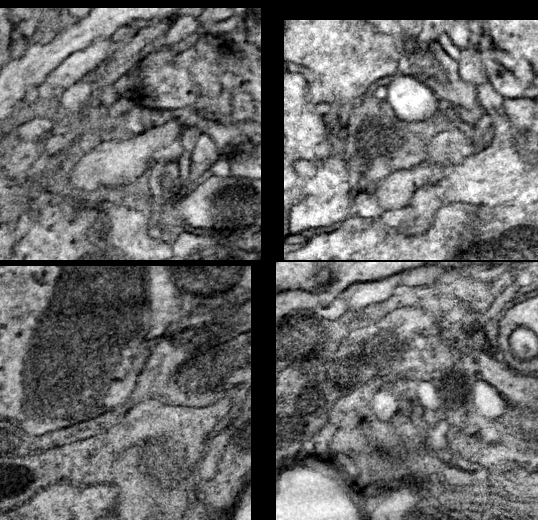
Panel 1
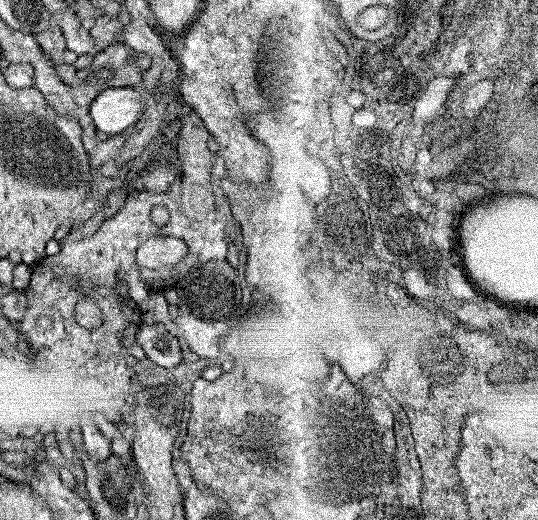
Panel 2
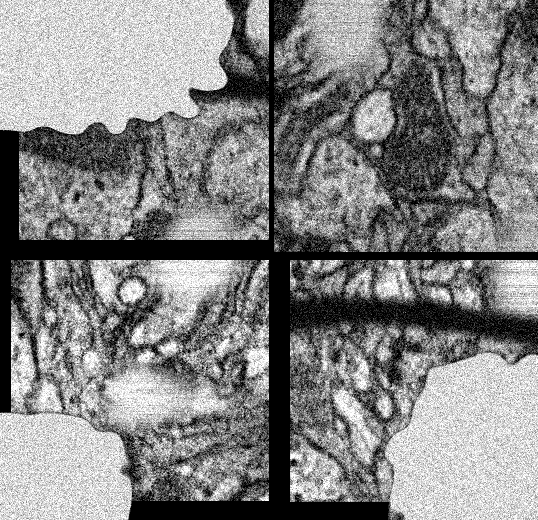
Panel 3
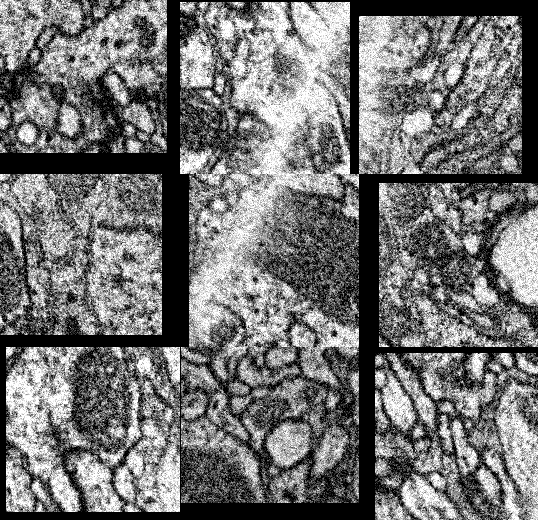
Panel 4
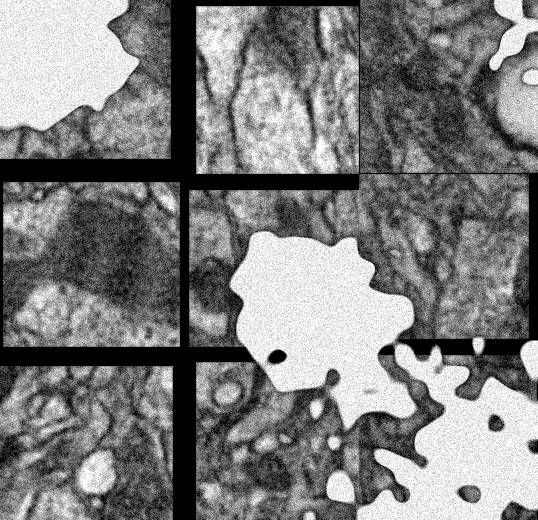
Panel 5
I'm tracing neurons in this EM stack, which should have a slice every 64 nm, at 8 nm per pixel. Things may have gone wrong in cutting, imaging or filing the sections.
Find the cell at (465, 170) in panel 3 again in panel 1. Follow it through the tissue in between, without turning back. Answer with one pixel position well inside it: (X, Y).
(366, 206)

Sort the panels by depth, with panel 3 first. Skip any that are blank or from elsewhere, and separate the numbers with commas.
3, 5, 1, 4, 2

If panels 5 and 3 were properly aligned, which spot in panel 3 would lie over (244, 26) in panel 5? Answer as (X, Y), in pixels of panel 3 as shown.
(501, 26)

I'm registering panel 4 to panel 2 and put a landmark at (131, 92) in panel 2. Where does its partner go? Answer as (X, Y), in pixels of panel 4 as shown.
(307, 424)

